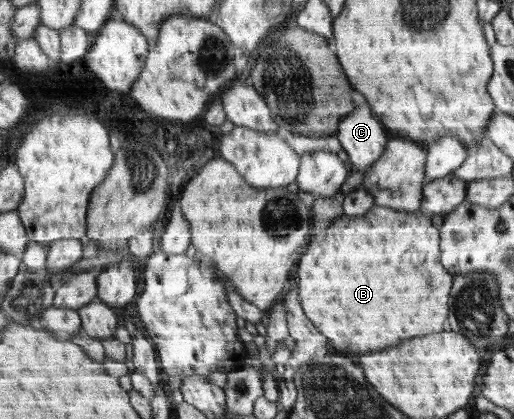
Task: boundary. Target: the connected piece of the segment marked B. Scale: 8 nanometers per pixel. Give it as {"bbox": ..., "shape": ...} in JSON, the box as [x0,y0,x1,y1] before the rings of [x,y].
{"bbox":[298,205,455,355],"shape":[[[375,205],[364,216],[345,214],[338,217],[331,227],[313,234],[298,265],[304,313],[335,349],[359,355],[397,345],[399,341],[417,335],[452,331],[449,297],[455,276],[442,264],[441,245],[440,229],[431,223],[430,213],[425,211],[408,212]]]}

